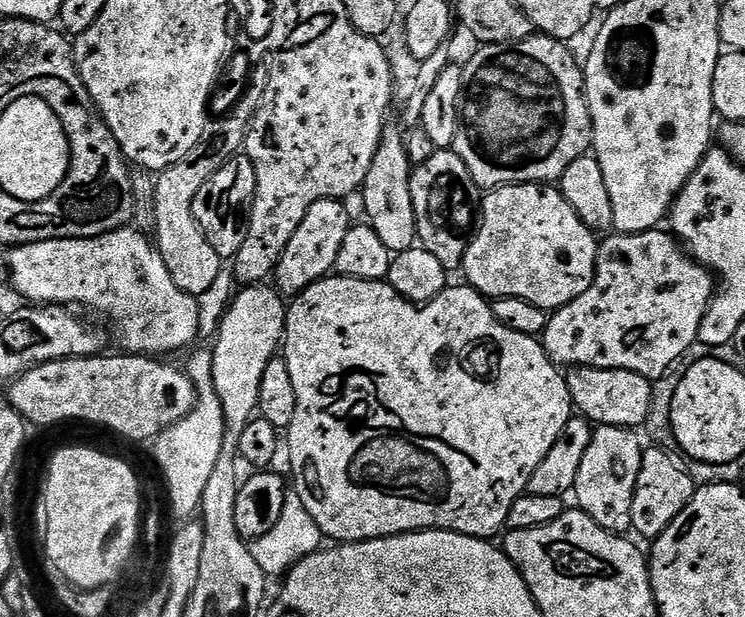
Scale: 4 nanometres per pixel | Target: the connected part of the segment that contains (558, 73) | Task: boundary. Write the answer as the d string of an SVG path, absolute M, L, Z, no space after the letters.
M533 34L524 40L514 40L506 44L486 44L477 50L474 58L462 68L462 90L460 91L460 113L458 114L458 130L451 146L466 162L466 170L470 170L470 178L481 190L504 188L508 184L535 184L537 182L556 182L562 174L566 174L566 166L578 158L589 155L592 148L592 119L588 109L588 98L584 94L584 74L581 61L572 57L572 52L563 40L555 40L552 36Z

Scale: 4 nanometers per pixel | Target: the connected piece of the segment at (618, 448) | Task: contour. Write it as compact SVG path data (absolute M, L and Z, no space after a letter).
M599 425L590 438L590 446L586 446L582 466L578 466L574 497L576 496L577 502L580 503L577 504L579 511L594 518L594 522L598 522L598 526L602 526L607 532L632 532L634 490L644 457L644 448L636 435L631 428Z

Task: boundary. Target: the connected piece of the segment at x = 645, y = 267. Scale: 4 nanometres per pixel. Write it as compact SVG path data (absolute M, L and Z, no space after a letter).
M671 231L608 235L612 236L601 239L596 250L596 273L590 290L549 315L542 337L544 349L557 366L621 368L659 381L659 376L666 375L668 367L678 363L691 350L692 343L697 343L700 324L714 295L713 273L686 254Z

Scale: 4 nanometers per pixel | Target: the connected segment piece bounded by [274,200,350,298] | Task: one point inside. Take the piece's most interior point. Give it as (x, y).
(311, 255)

